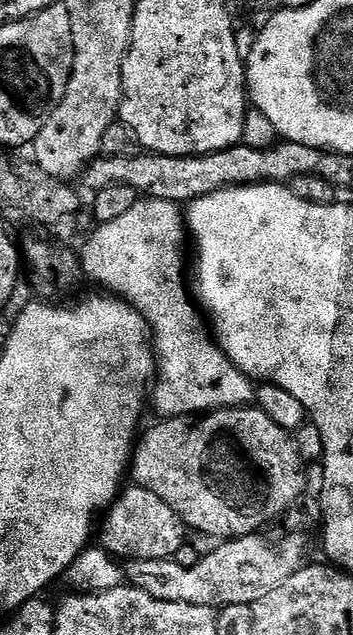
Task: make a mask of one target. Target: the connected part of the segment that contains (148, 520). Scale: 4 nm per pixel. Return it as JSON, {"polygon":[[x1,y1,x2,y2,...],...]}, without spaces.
{"polygon":[[132,484,124,488,111,504,111,508,106,510,97,533,97,541,99,537,98,544,101,548,112,557,122,559,124,562,145,559,169,561,175,558,177,551,181,551,183,545,188,544,187,536,189,536,187,526,177,515,177,511,173,511,173,507,165,503,165,499,153,495,153,491,145,487]]}

